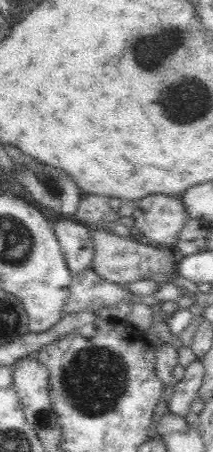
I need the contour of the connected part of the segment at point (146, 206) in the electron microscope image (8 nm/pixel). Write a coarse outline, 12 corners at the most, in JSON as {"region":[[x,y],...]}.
{"region":[[180,196],[132,208],[142,240],[175,253],[190,219]]}

